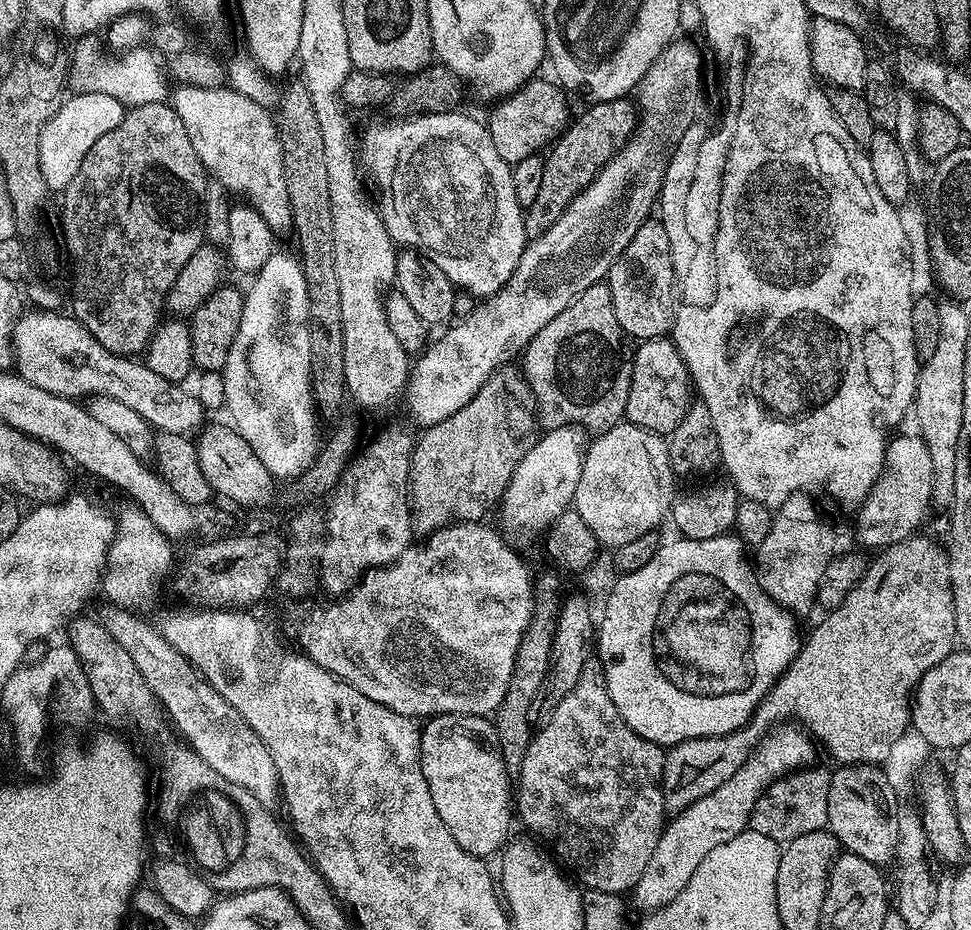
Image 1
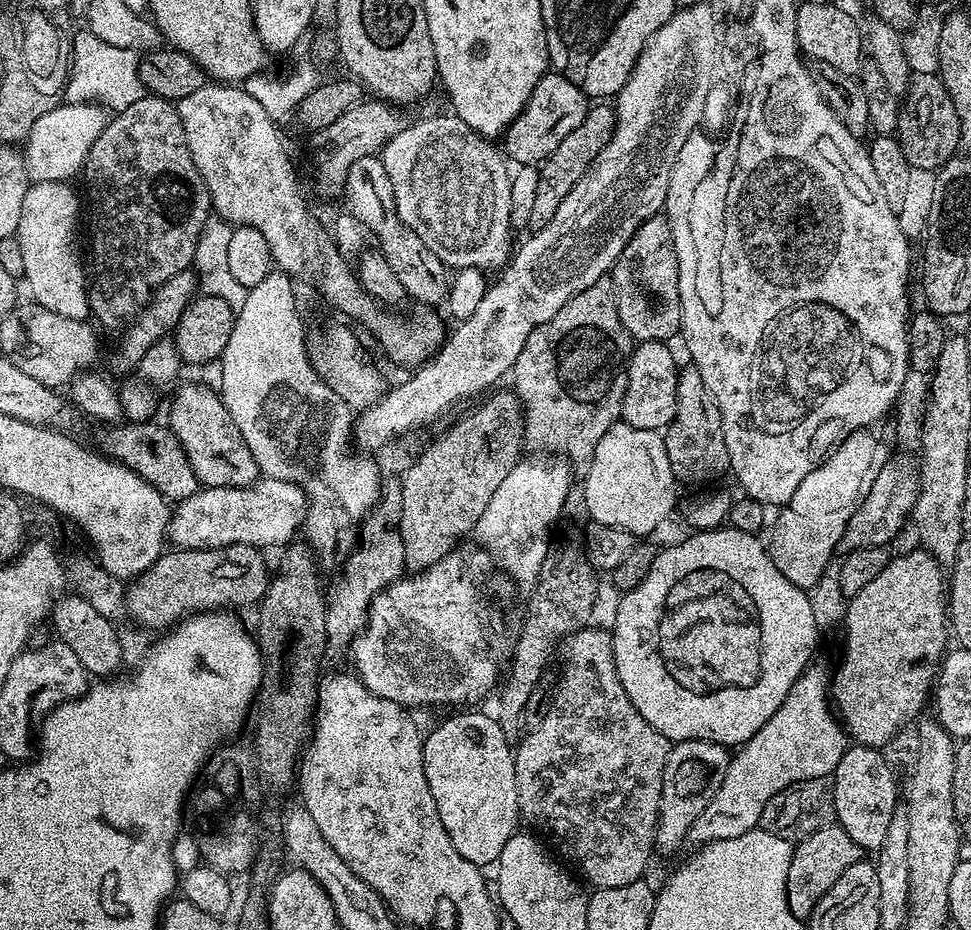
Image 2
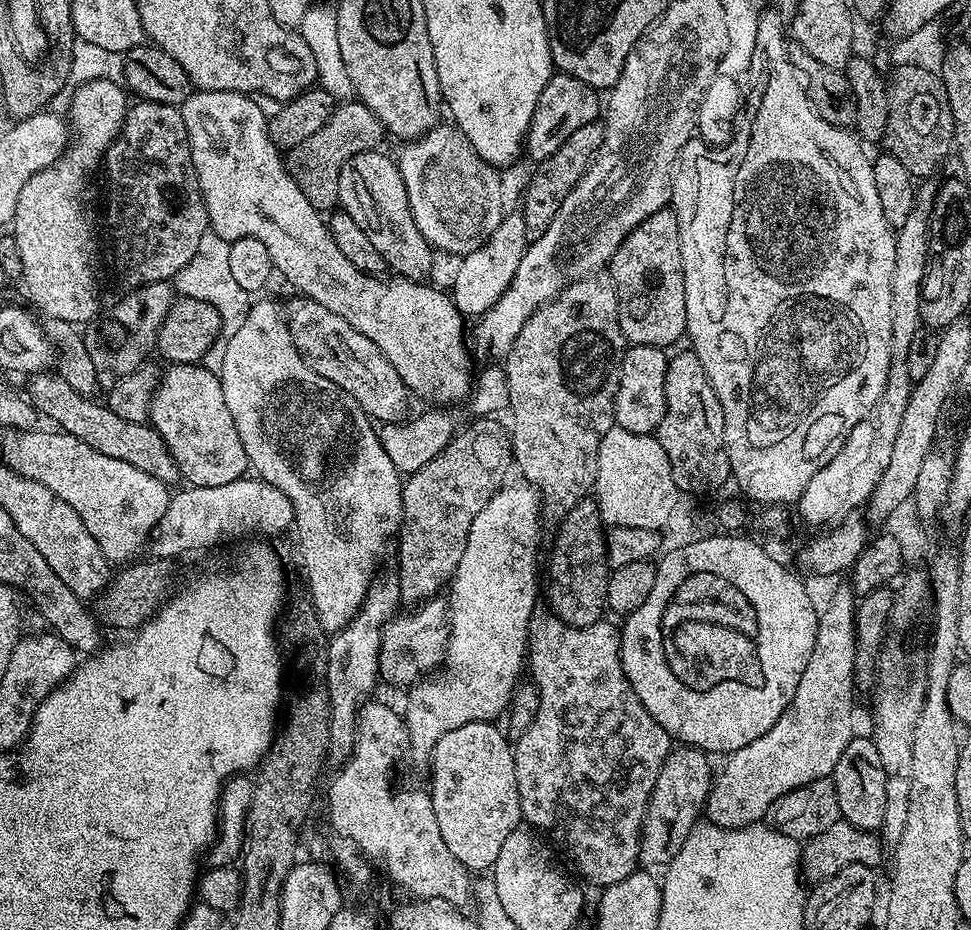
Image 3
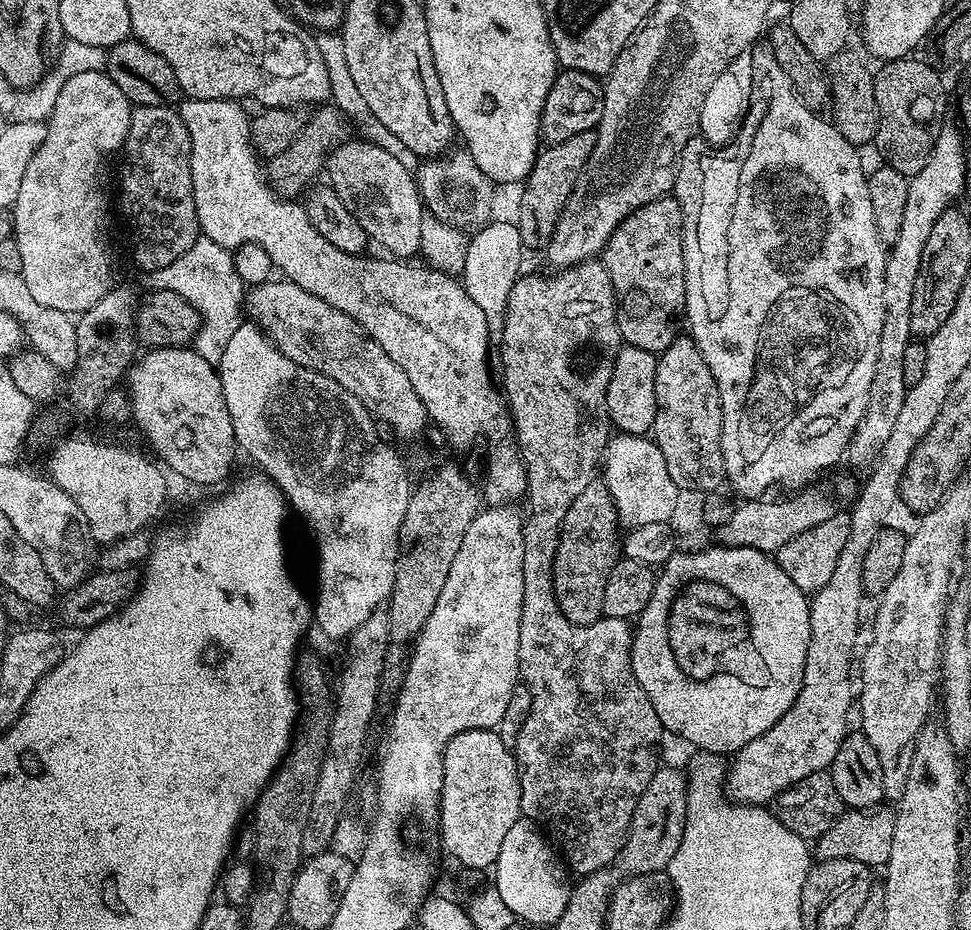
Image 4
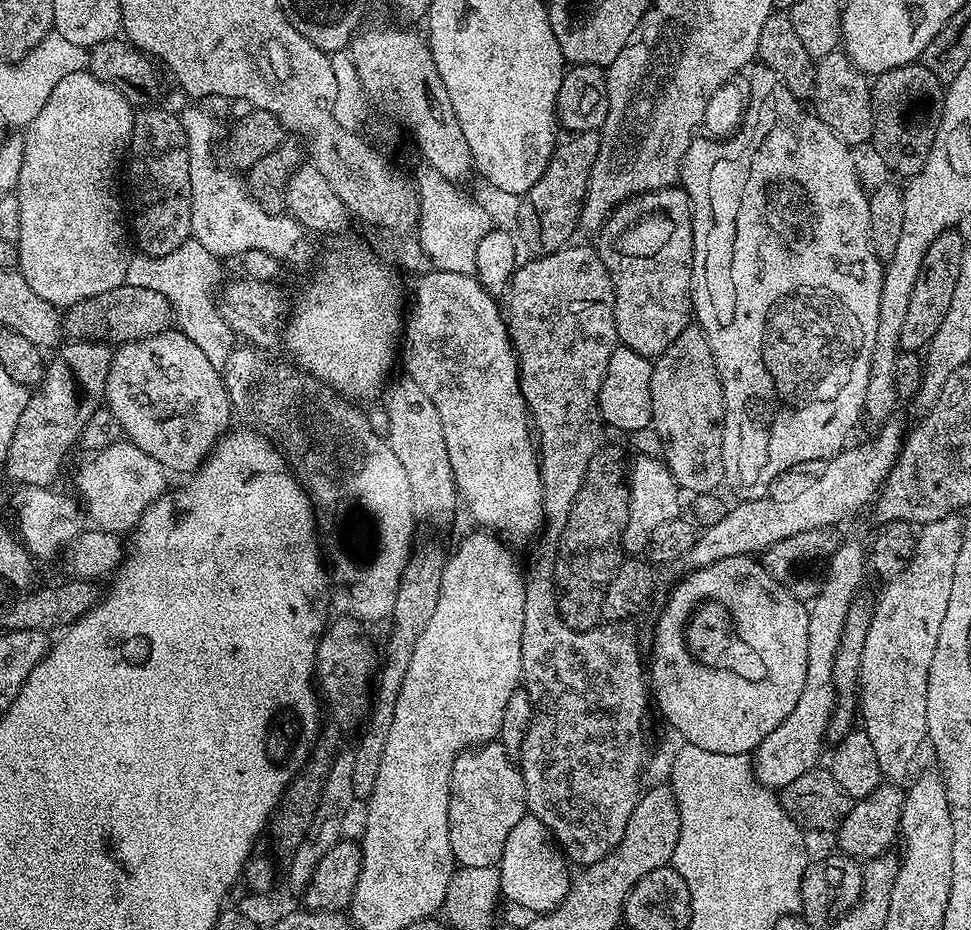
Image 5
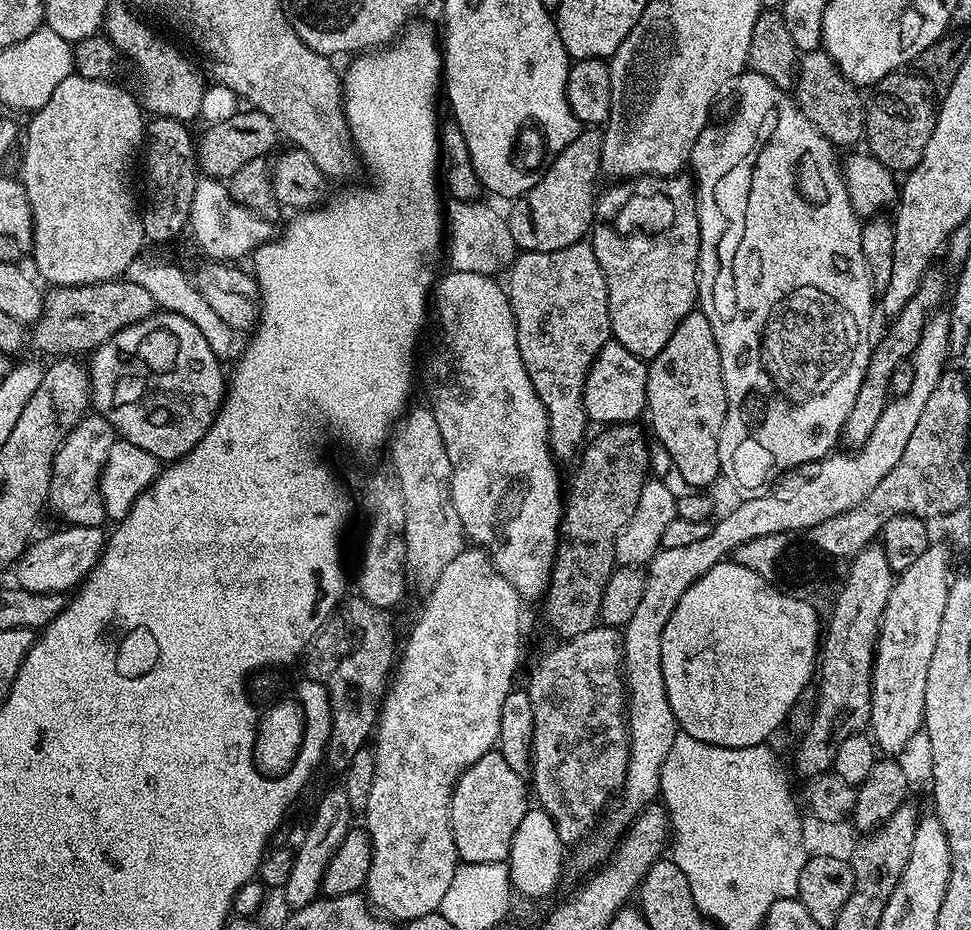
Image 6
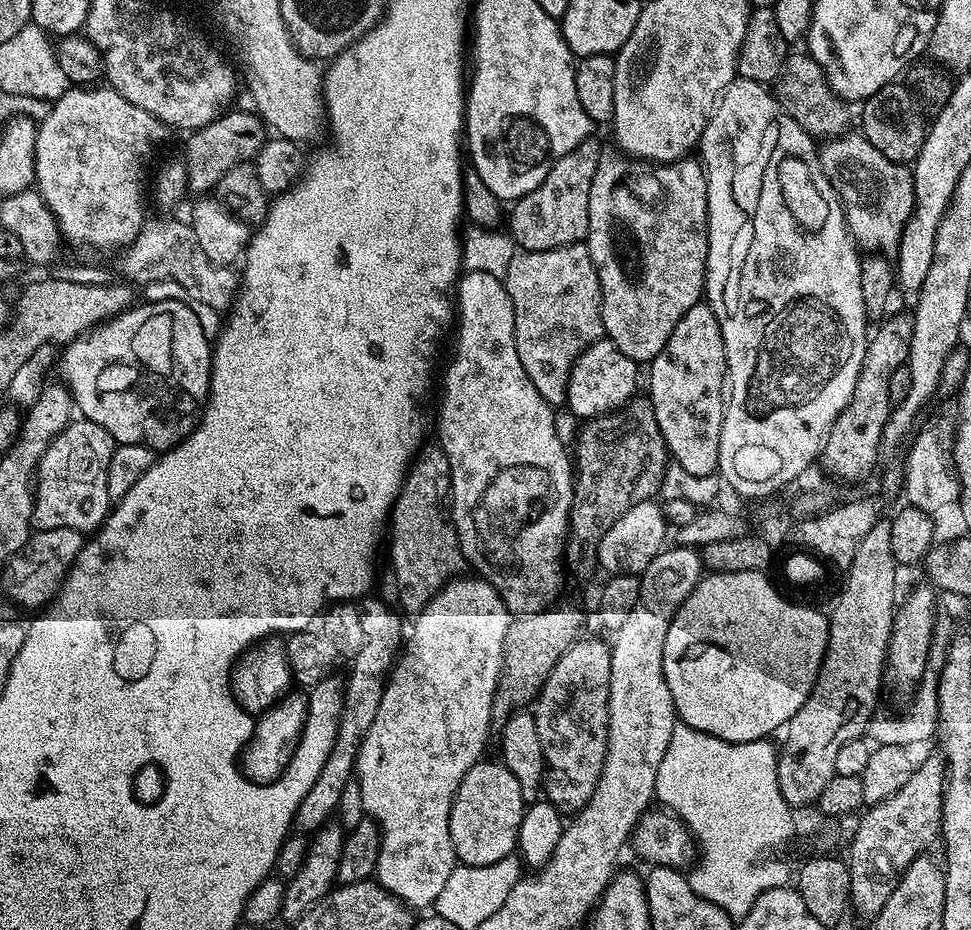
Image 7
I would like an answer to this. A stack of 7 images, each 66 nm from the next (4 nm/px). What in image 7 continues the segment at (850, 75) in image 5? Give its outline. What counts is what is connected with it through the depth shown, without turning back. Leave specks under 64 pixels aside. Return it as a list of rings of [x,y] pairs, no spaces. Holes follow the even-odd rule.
[[[793,51],[787,62],[784,64],[784,72],[779,80],[774,84],[774,95],[776,100],[790,114],[802,130],[809,132],[814,138],[831,138],[845,135],[848,128],[848,108],[849,101],[843,100],[830,86],[822,66],[814,62],[814,58],[809,56],[807,51]]]

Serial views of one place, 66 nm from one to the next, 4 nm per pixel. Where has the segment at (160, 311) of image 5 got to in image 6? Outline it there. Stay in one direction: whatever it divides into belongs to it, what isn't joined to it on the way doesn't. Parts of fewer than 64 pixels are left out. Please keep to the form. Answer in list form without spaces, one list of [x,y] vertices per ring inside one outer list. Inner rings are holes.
[[[127,278],[77,288],[53,287],[44,297],[43,316],[34,324],[36,344],[45,348],[52,358],[72,358],[80,354],[76,352],[88,354],[126,326],[142,322],[157,308],[149,291]]]

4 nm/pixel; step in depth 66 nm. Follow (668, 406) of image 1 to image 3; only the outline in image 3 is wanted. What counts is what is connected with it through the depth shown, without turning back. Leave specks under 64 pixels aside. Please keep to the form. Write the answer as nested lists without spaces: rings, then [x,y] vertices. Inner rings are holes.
[[[652,344],[625,347],[612,411],[615,427],[630,430],[634,434],[655,433],[666,414],[666,370],[669,357],[664,354],[664,348],[655,348]]]

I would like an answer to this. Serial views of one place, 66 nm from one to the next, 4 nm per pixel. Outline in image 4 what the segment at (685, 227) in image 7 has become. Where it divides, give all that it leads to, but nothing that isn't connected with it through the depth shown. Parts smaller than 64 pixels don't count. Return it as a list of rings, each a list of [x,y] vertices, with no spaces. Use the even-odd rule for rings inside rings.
[[[675,195],[659,196],[654,202],[628,215],[614,234],[610,234],[608,245],[602,253],[602,263],[610,274],[612,289],[616,291],[616,321],[620,327],[621,341],[657,354],[665,352],[676,341],[676,319],[685,315],[684,223]]]

